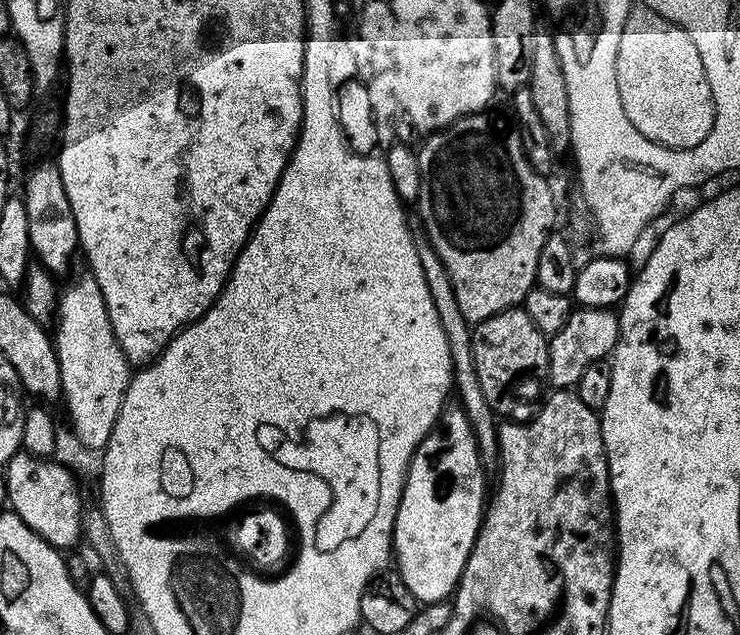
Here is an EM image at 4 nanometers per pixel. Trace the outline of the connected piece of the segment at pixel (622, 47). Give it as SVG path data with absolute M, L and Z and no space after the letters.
M633 7L626 18L626 26L622 29L622 42L618 42L616 73L622 110L626 110L626 118L630 118L638 134L663 148L693 148L702 143L706 131L704 104L712 104L712 91L708 75L702 66L702 54L698 54L698 46L694 46L686 30L682 30L677 24L671 24L667 16L660 15L657 9Z

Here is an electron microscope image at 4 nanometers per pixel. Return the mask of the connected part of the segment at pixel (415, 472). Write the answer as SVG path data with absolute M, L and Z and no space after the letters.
M462 407L451 408L441 415L439 426L433 428L426 438L422 438L414 450L396 511L396 524L392 527L395 567L420 602L444 602L455 593L456 583L460 581L466 558L474 546L476 535L480 533L480 522L486 511L486 469L480 461L472 427Z

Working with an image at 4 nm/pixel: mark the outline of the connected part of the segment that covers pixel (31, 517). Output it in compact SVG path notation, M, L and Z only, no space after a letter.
M23 450L15 452L3 469L4 484L8 487L11 511L22 518L30 530L39 534L51 548L72 550L82 540L86 504L80 501L80 488L71 470L56 462L52 458L32 456Z

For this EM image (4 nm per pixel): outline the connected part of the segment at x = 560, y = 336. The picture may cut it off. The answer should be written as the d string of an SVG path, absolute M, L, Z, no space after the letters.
M577 307L570 314L570 318L566 318L566 326L562 326L562 330L558 330L558 334L554 334L549 339L547 383L552 383L551 387L556 390L575 389L577 382L582 378L582 370L586 370L586 366L590 366L594 362L611 357L619 341L620 317L613 309Z

